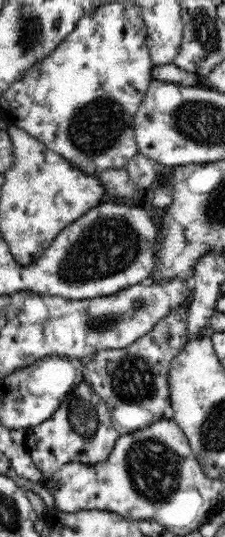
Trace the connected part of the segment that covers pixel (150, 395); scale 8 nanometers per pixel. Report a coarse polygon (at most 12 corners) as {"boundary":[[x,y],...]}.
{"boundary":[[187,306],[125,349],[98,351],[84,379],[116,431],[171,406],[168,372],[186,343]]}

